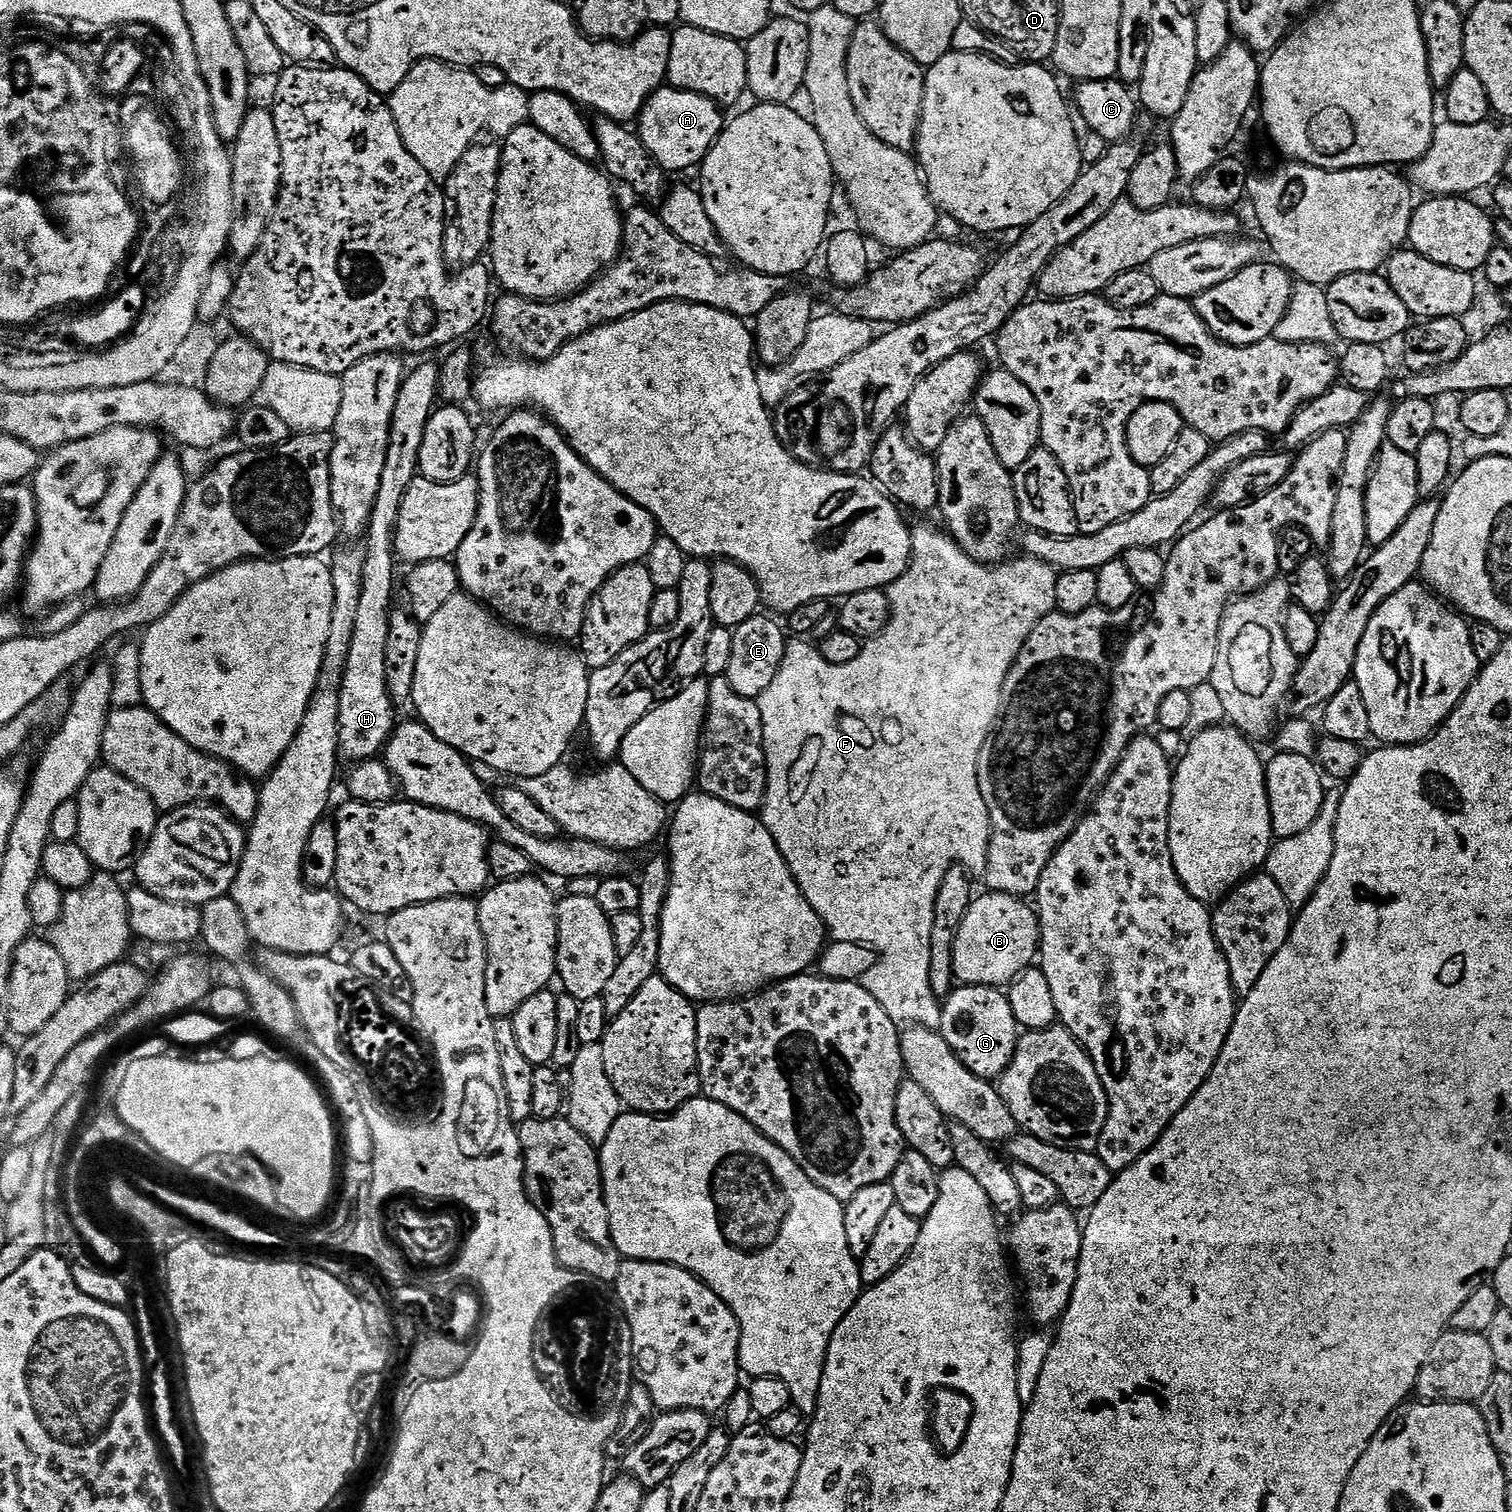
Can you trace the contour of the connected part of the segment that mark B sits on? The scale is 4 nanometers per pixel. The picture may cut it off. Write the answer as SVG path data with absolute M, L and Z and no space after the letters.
M985 891L968 907L954 938L952 975L961 985L1007 986L1037 959L1040 951L1040 917L1027 899Z

